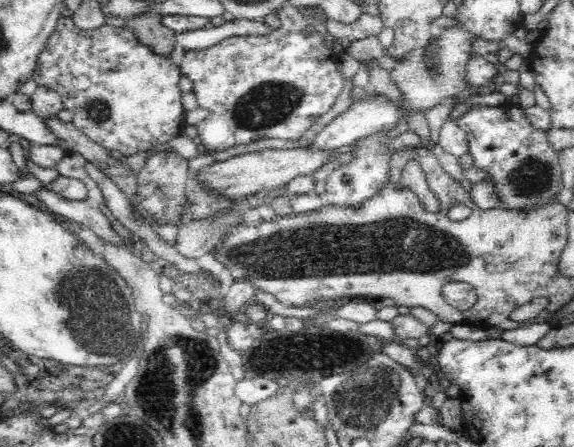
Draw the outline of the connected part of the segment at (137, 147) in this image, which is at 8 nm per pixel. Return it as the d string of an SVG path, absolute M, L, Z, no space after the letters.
M60 16L37 58L31 79L62 97L64 110L73 112L72 124L84 136L110 153L119 151L128 156L149 151L157 144L165 144L185 128L186 111L178 86L181 74L178 65L171 62L169 57L155 52L149 45L141 44L126 25L117 27L105 23L99 28L81 30L75 26L72 17Z

